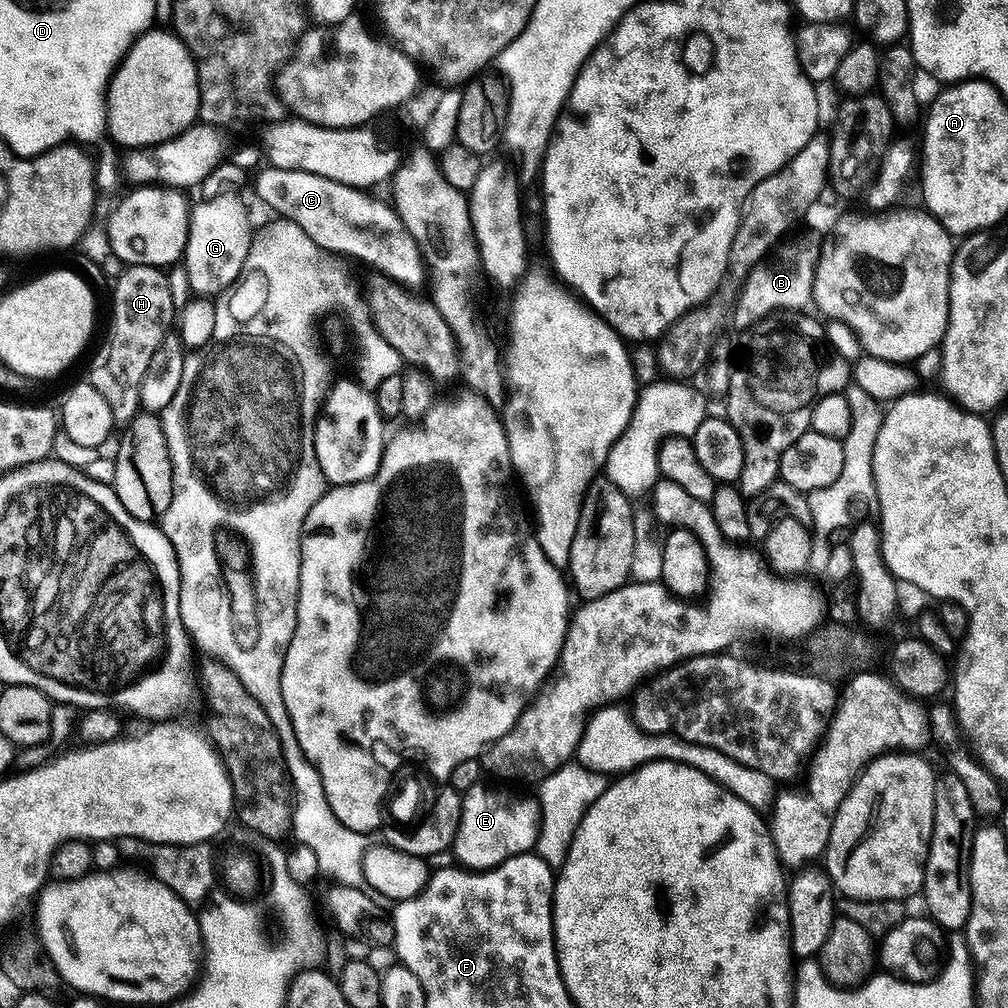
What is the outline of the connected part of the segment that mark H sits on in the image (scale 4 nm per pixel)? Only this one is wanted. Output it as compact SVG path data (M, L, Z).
M130 264L123 269L125 272L121 274L120 281L116 284L116 289L112 292L112 329L108 332L108 341L101 346L96 352L96 357L92 360L92 369L89 370L87 379L94 386L94 390L98 390L98 394L102 394L102 398L106 398L106 406L110 406L110 414L113 421L117 425L126 426L141 411L140 391L142 390L143 378L146 377L146 370L149 369L150 360L154 357L154 352L163 344L163 338L170 332L174 324L174 312L172 316L172 292L168 289L168 276L163 267L154 265L136 265Z

